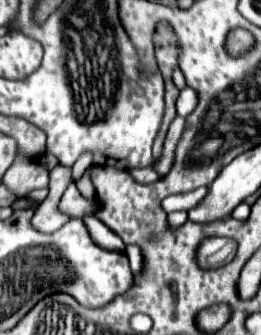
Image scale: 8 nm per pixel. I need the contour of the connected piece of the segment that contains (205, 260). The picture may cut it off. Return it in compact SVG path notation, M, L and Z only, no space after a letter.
M207 237L197 247L197 263L201 269L223 267L235 257L235 243L225 237Z

